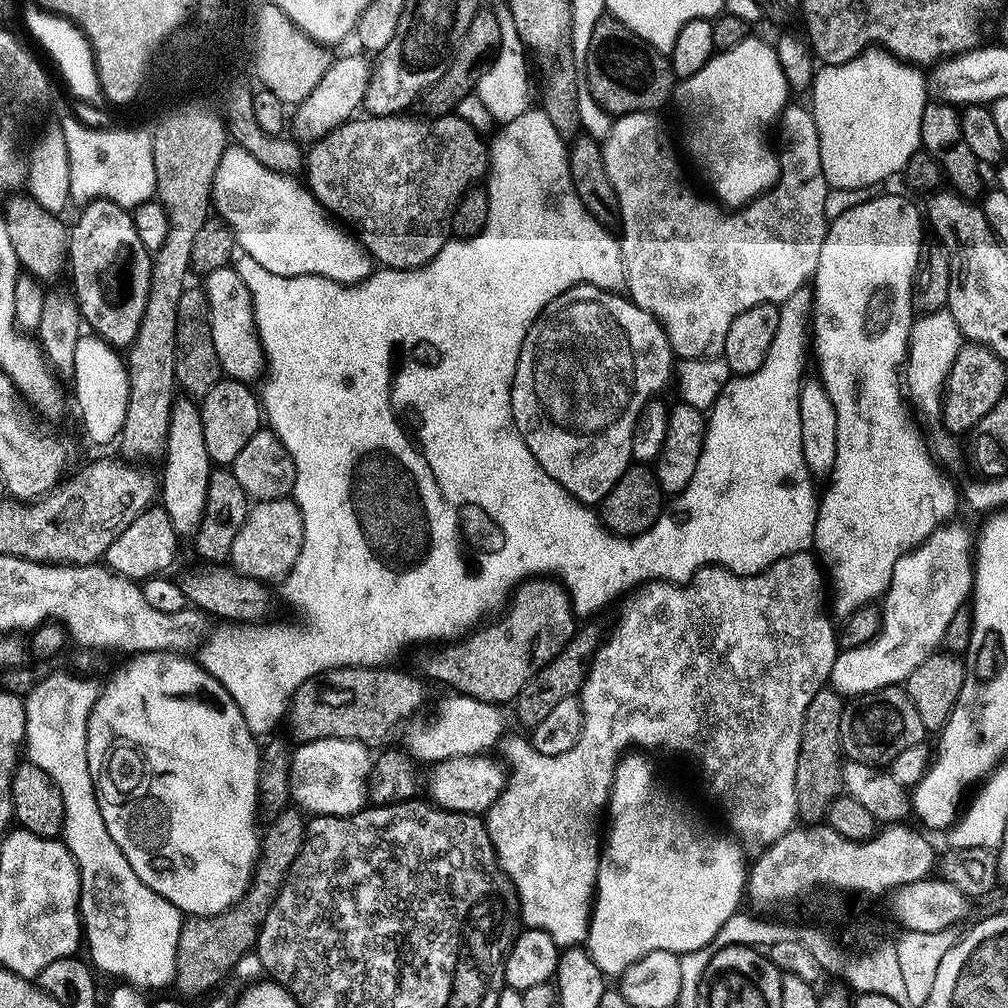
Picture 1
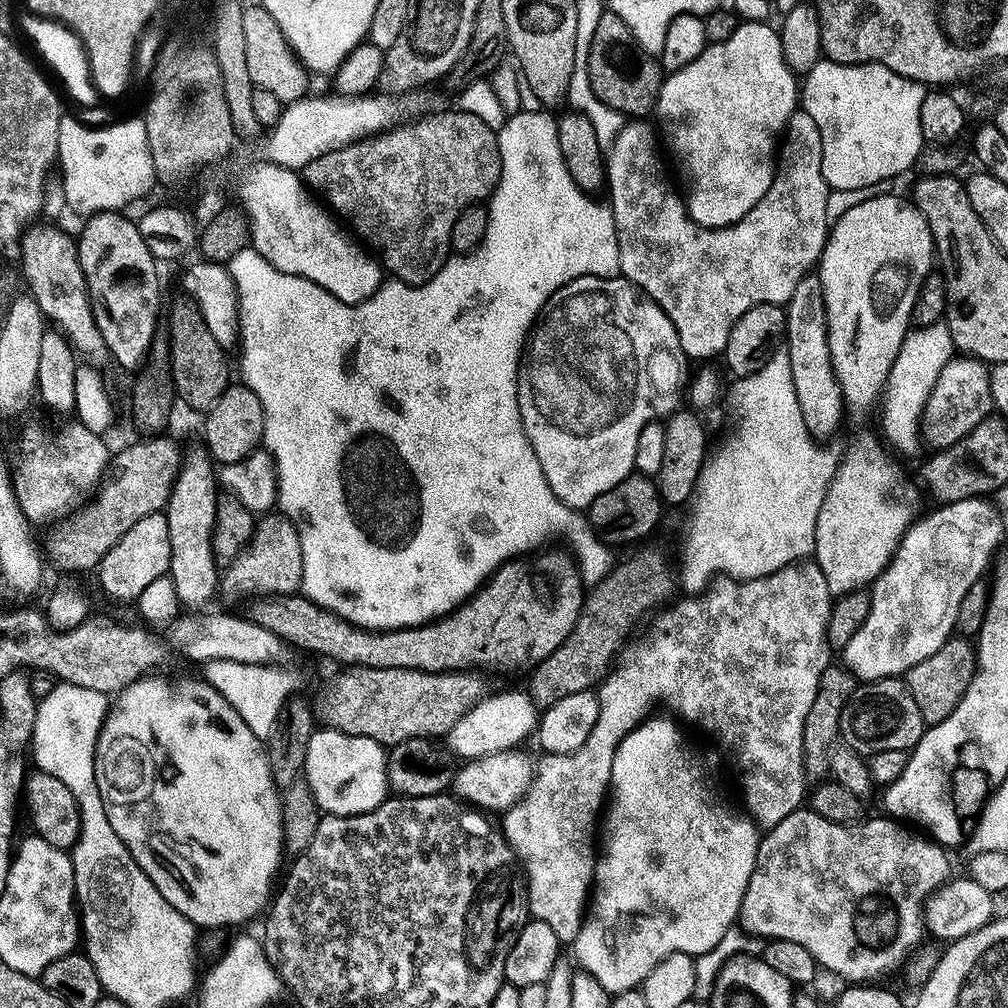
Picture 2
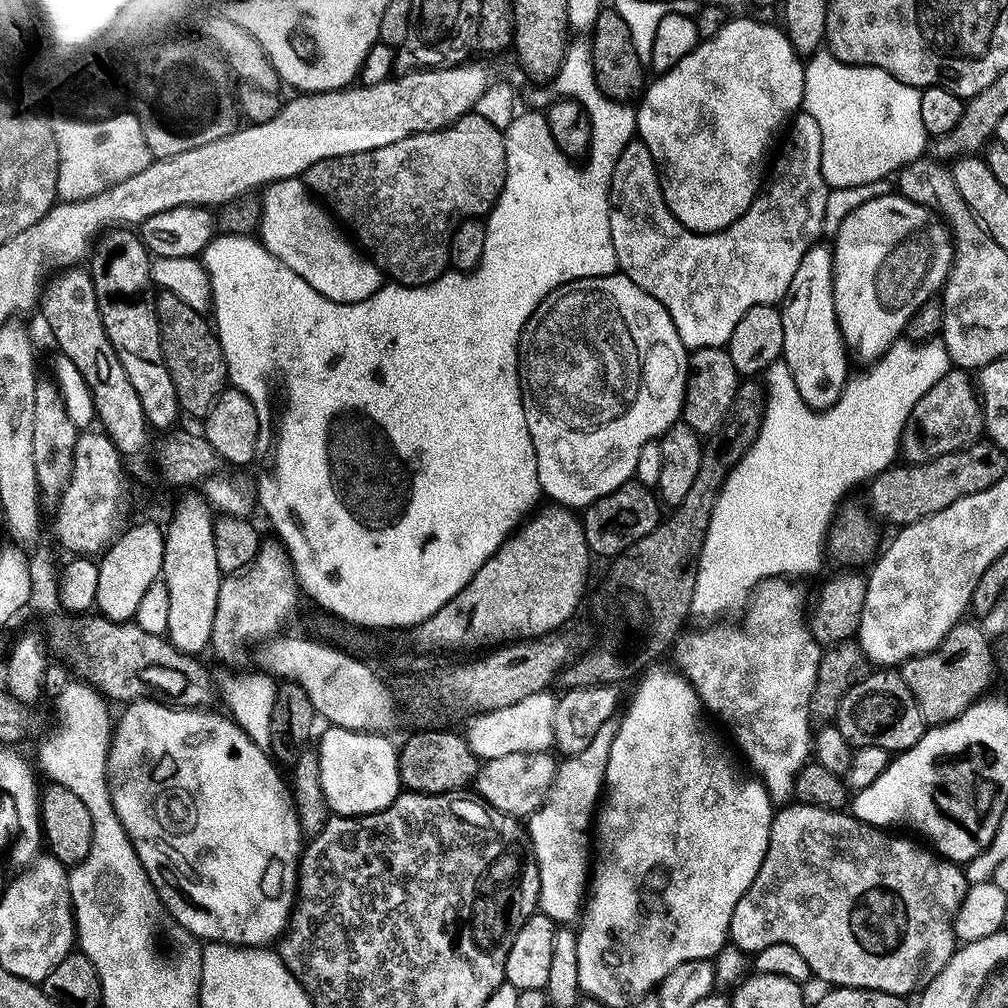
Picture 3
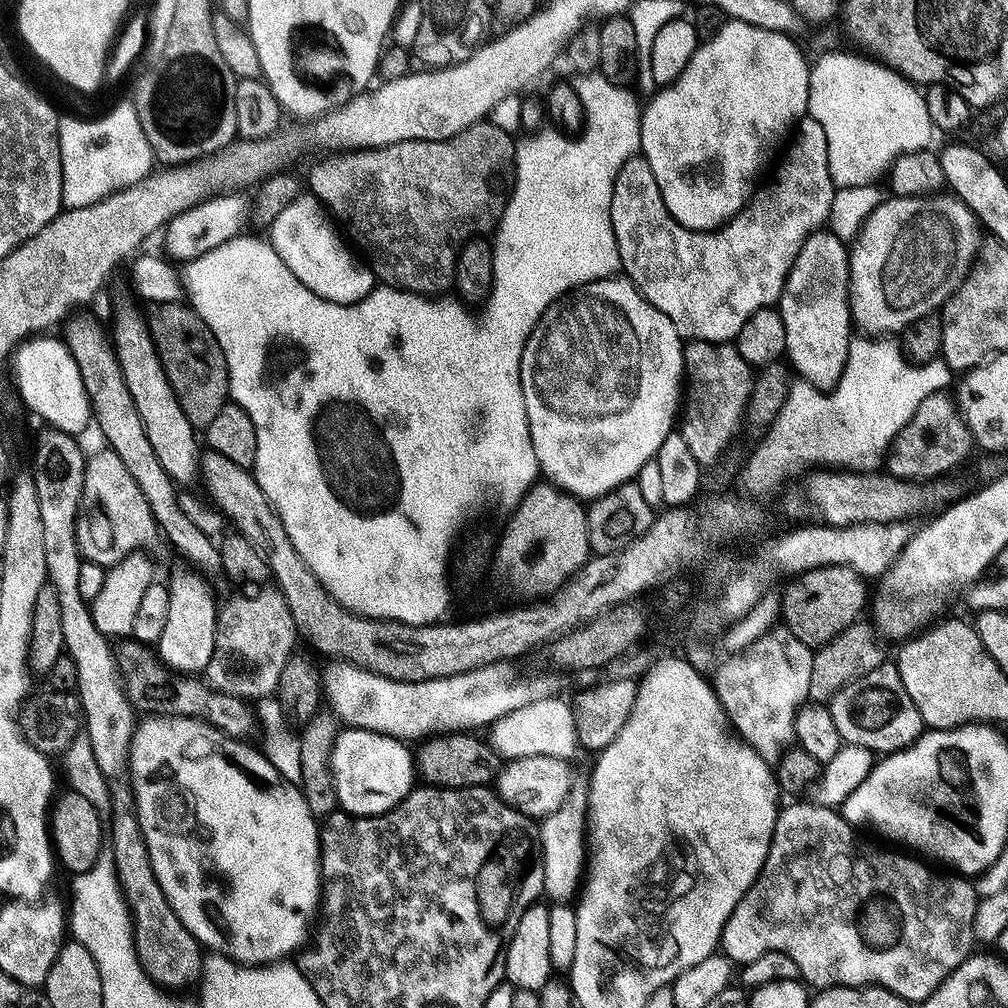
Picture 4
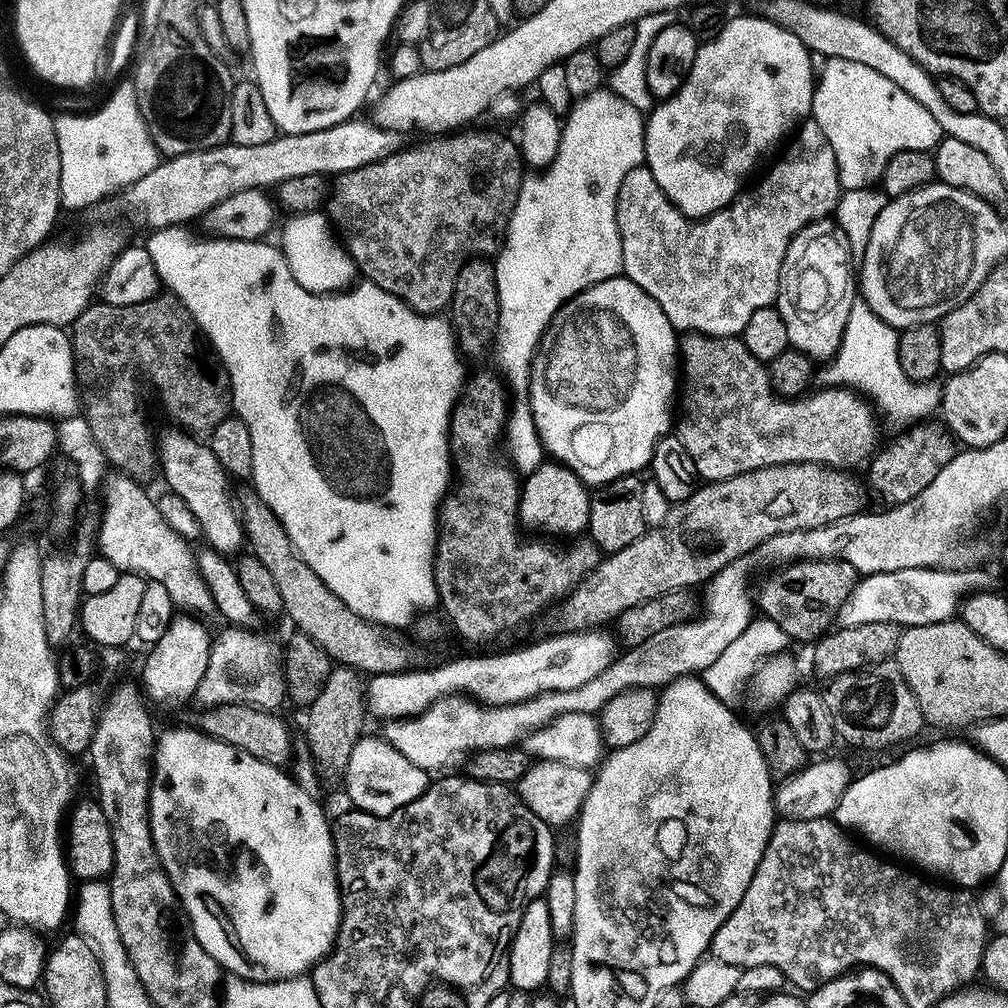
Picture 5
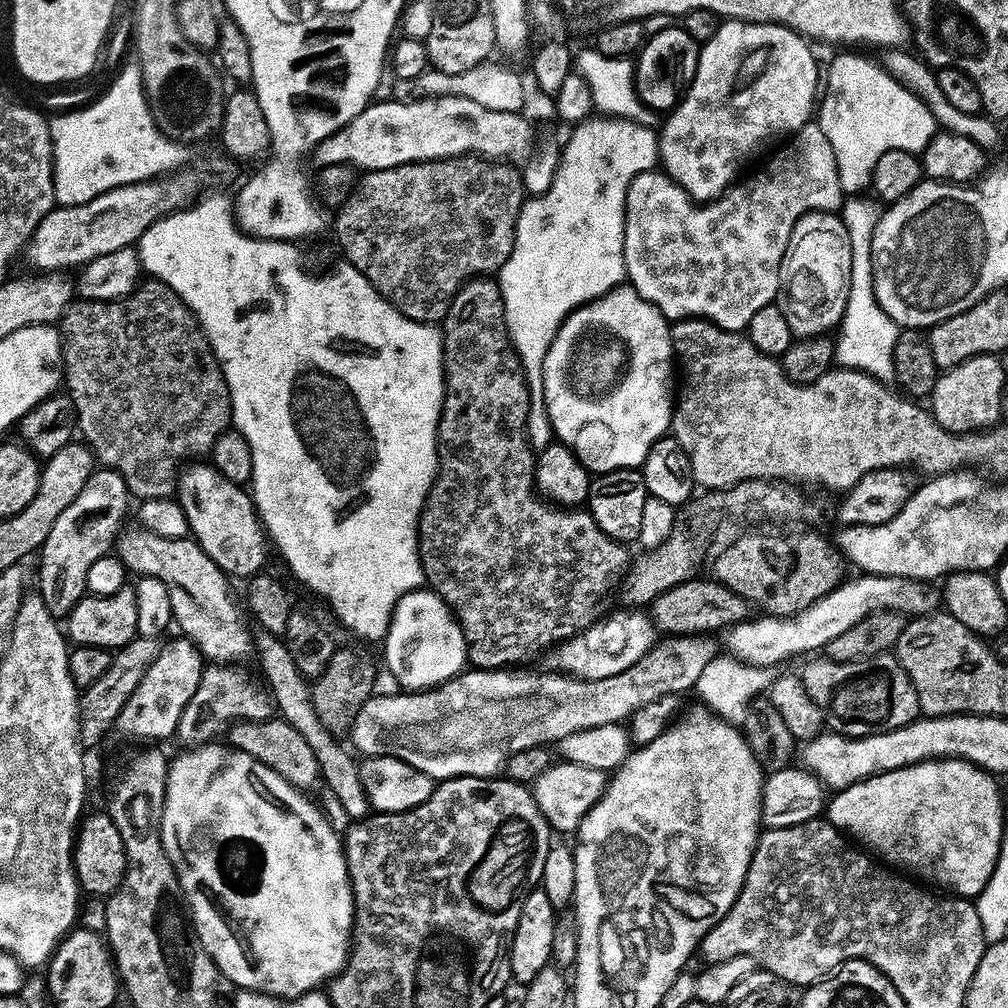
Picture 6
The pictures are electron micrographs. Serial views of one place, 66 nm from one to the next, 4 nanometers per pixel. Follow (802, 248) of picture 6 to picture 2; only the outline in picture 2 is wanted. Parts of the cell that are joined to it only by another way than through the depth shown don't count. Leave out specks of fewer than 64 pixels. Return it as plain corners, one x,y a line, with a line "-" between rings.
806,274
800,279
798,286
794,286
794,294
786,305
784,340
802,420
806,423
806,428
813,439
823,440
822,438
832,435
837,430
846,406
840,383
834,374
834,366
830,362
824,295
819,275

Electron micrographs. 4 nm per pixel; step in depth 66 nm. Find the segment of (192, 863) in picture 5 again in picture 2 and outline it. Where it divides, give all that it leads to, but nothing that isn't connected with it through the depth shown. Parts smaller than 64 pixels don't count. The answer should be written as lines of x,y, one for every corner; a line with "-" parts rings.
149,674
143,676
142,679
135,680
130,686
126,686
122,691
115,693
106,718
104,719
102,730
98,734
96,753
94,754
94,774
98,782
98,790
102,794
104,803
106,804
106,818
110,818
110,826
114,826
114,834
118,834
118,838
122,838
122,842
126,846
126,850
130,850
134,862
138,862
138,866
147,874
150,882
154,882
158,894
162,894
162,898
166,898
166,902
170,902
170,906
174,906
174,910
178,910
178,914
182,914
191,924
195,924
197,929
200,930
204,930
204,928
236,928
239,924
250,923
256,915
259,917
269,907
270,901
273,899
274,885
281,875
280,856
283,857
285,855
284,831
282,830
282,806
280,805
282,792
281,789
276,787
274,778
270,774
268,754
261,737
256,736
254,730
250,730
250,726
246,726
246,722
242,722
242,716
238,714
238,710
234,710
234,706
230,706
230,702
226,702
226,698
222,698
222,694
218,694
218,690
214,690
214,686
210,686
207,680
203,678
197,678
197,680
163,680
160,676
163,675

